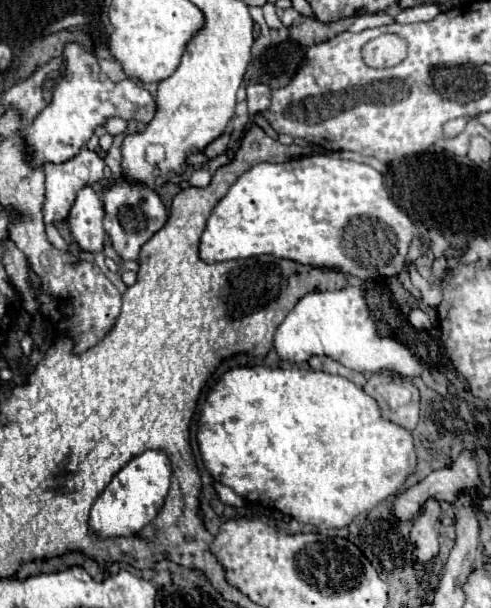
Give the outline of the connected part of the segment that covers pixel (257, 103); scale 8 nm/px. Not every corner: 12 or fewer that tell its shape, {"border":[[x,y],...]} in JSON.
{"border":[[249,84],[248,112],[263,112],[270,106],[271,88]]}

